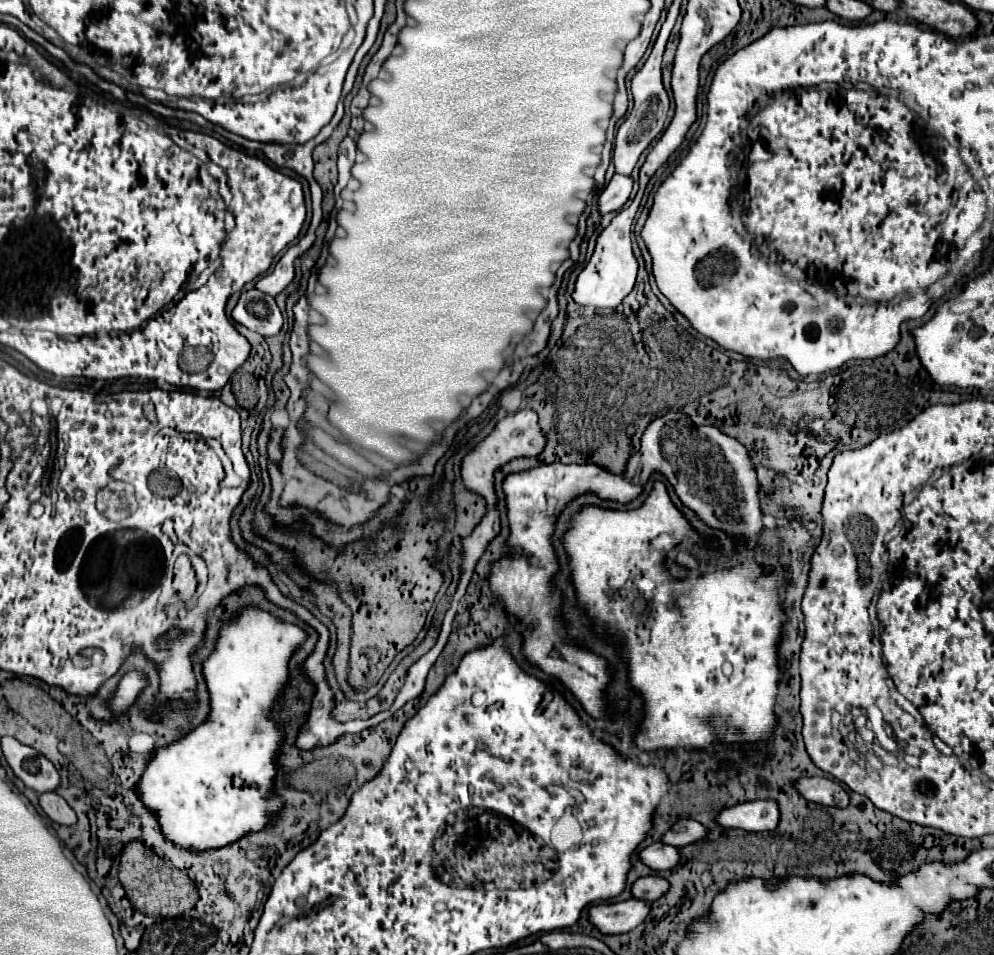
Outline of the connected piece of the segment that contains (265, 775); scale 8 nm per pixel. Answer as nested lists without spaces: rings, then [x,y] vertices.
[[[244,609],[234,623],[222,627],[222,637],[218,641],[212,659],[204,663],[204,675],[210,691],[210,719],[208,723],[190,731],[184,739],[156,749],[140,779],[140,797],[146,807],[152,807],[160,817],[164,835],[180,847],[192,849],[212,849],[224,847],[244,833],[264,829],[270,823],[270,815],[280,811],[280,801],[270,793],[272,777],[276,773],[276,749],[280,743],[280,729],[274,721],[266,717],[274,699],[286,685],[288,669],[286,663],[292,651],[304,641],[304,631],[296,625],[284,625],[272,615],[258,609]]]

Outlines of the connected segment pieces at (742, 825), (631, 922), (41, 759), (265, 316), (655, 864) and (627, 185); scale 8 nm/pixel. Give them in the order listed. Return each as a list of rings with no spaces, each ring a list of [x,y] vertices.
[[[774,799],[750,801],[746,805],[730,807],[718,815],[724,827],[738,827],[744,831],[774,831],[780,821],[780,807]]]
[[[628,899],[622,903],[602,903],[590,909],[590,921],[602,933],[628,933],[646,921],[650,915],[650,903],[642,899]]]
[[[2,737],[2,751],[8,759],[8,765],[26,787],[34,789],[36,793],[52,793],[60,787],[58,769],[34,747],[24,745],[12,737]]]
[[[258,289],[242,291],[234,309],[232,319],[262,337],[272,337],[282,327],[282,313],[272,295]]]
[[[652,843],[648,845],[642,853],[640,853],[642,861],[656,869],[656,871],[666,871],[666,869],[674,869],[674,865],[678,865],[680,861],[680,851],[674,845],[666,845],[666,843]]]
[[[614,173],[614,177],[610,179],[610,183],[606,185],[606,191],[604,189],[600,191],[600,197],[598,197],[600,213],[604,215],[604,213],[620,209],[628,201],[628,197],[630,197],[632,185],[634,185],[634,179],[630,175]]]

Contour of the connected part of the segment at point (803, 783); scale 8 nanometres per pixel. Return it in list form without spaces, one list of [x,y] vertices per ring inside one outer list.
[[[806,777],[798,781],[798,791],[812,803],[828,805],[828,807],[848,807],[850,795],[848,791],[826,777]]]

